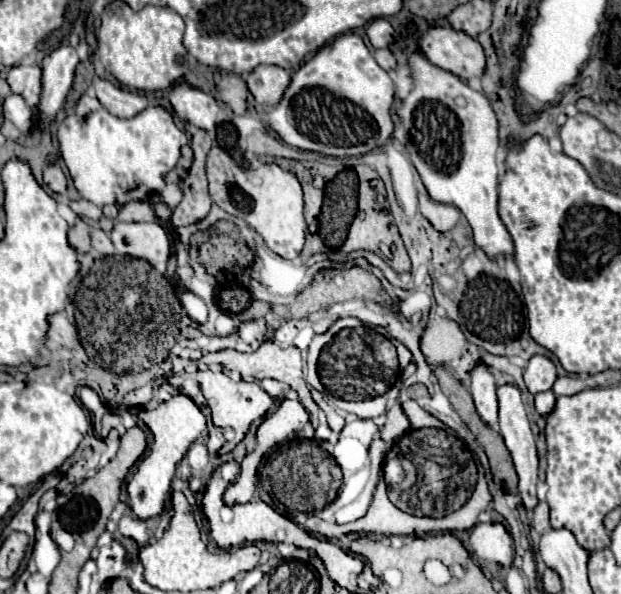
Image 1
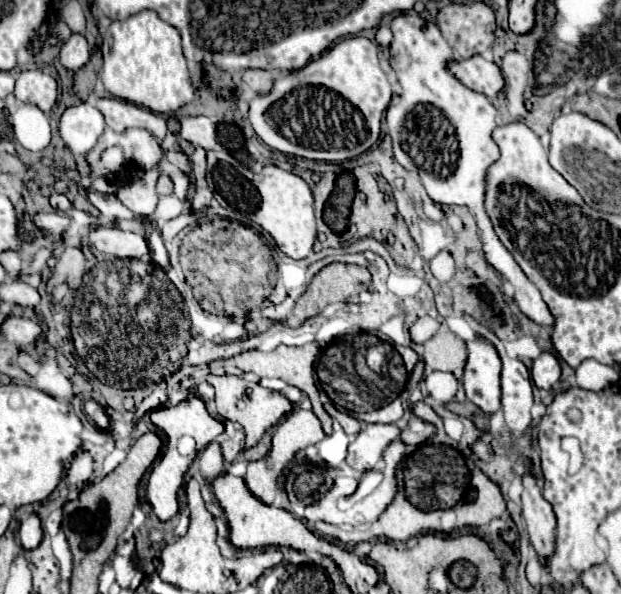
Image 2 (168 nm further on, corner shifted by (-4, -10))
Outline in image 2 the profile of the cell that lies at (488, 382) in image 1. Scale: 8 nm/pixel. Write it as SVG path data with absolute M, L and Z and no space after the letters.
M483 339L467 343L467 349L469 359L463 375L467 399L473 401L485 415L493 415L501 409L501 359L495 347L487 345Z

